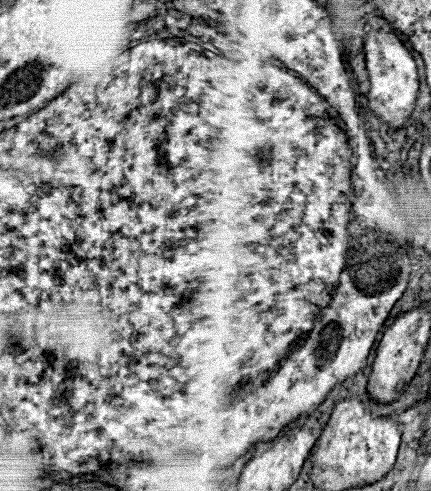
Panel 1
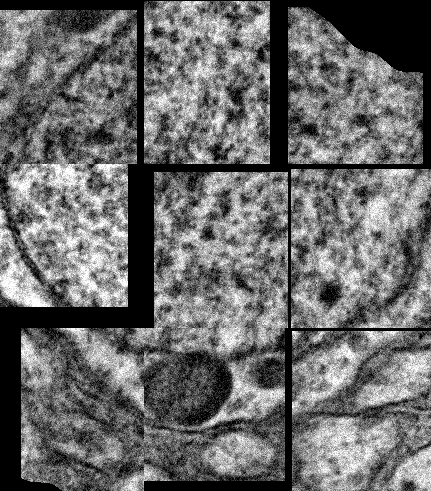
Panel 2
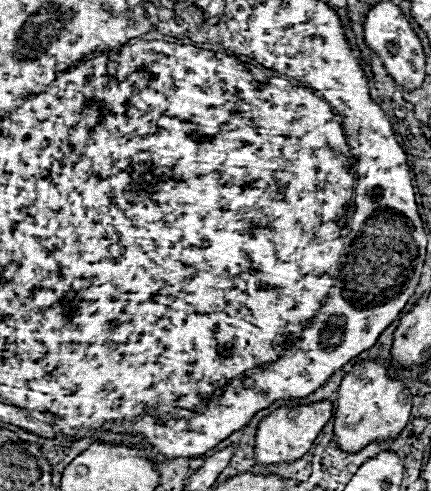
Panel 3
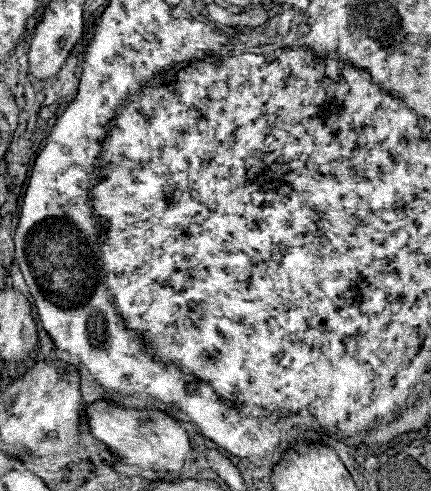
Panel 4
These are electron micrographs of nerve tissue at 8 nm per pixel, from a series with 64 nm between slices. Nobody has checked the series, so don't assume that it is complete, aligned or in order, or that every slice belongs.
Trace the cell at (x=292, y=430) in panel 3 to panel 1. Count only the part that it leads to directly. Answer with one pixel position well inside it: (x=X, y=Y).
(x=263, y=480)

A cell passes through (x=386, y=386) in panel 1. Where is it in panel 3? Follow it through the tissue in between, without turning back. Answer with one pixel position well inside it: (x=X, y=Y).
(x=422, y=330)

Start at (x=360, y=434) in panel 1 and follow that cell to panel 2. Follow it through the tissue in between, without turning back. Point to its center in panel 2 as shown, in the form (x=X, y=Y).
(x=340, y=451)

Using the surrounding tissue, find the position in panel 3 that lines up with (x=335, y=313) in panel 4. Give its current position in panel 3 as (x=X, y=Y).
(x=99, y=317)

